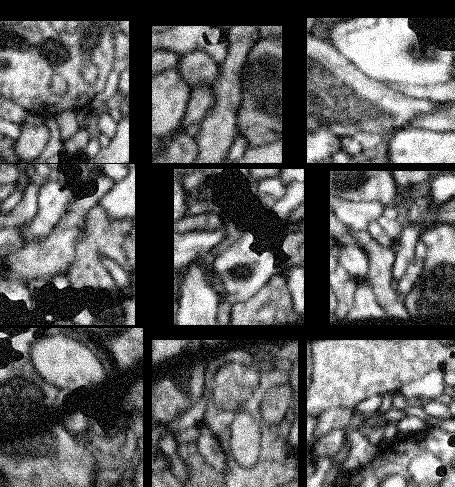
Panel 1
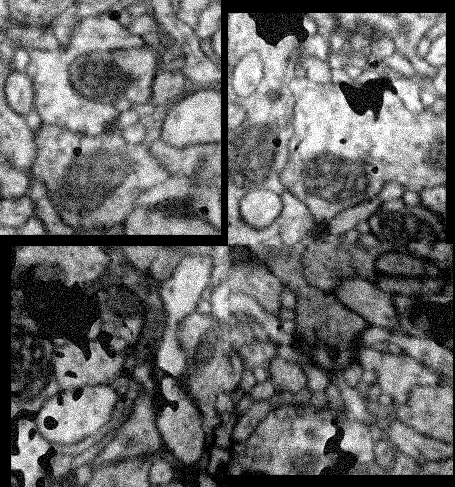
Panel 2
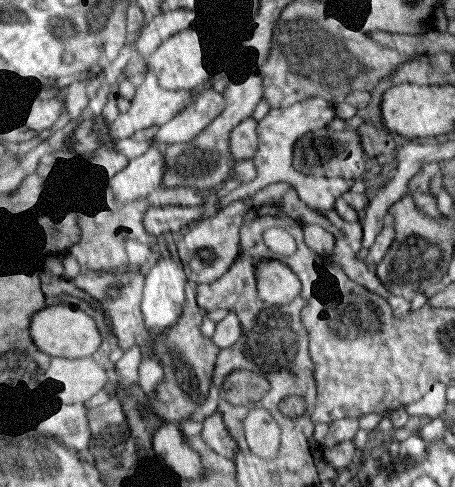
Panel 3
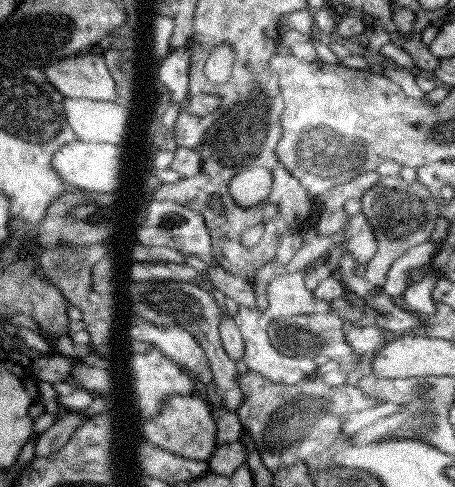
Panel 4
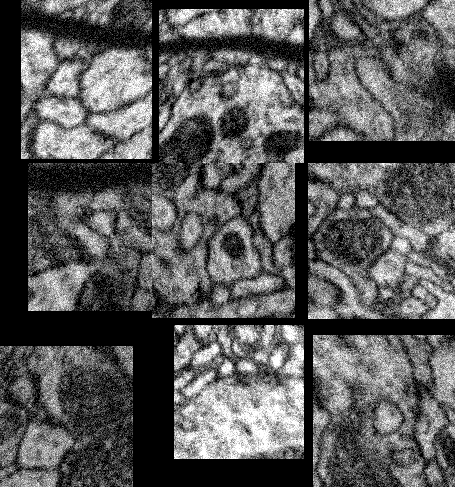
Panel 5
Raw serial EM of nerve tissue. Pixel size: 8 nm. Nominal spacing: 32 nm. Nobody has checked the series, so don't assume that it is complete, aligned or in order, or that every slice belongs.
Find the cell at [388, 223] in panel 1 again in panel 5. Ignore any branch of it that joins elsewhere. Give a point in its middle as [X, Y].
[410, 305]

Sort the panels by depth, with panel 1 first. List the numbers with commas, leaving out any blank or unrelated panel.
1, 3, 2, 4, 5

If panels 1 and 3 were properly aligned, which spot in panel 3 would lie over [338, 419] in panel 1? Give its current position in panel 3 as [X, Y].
[347, 430]

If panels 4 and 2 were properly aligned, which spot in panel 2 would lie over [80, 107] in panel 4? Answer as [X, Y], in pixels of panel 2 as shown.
[69, 354]

